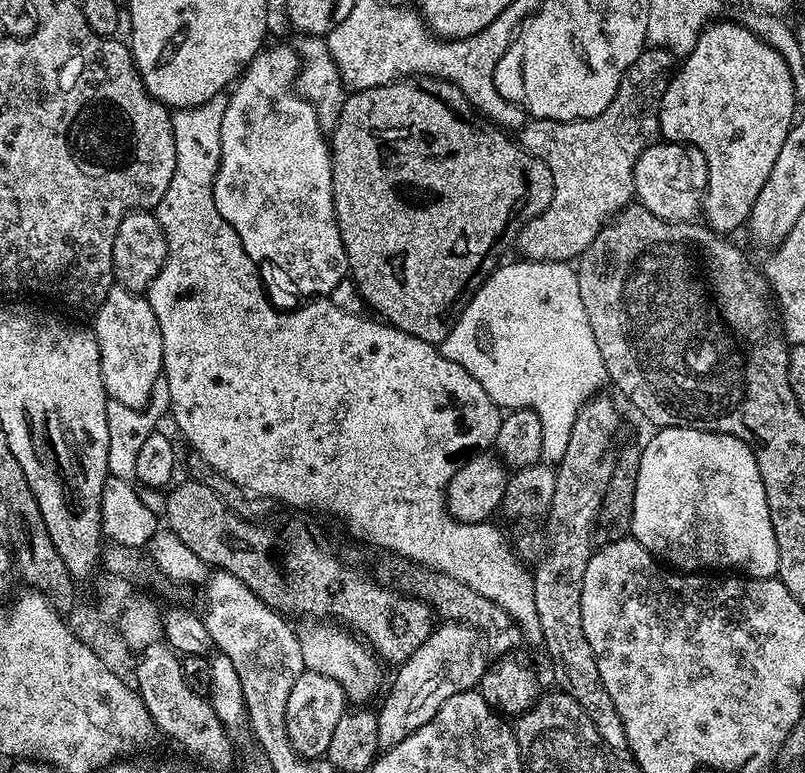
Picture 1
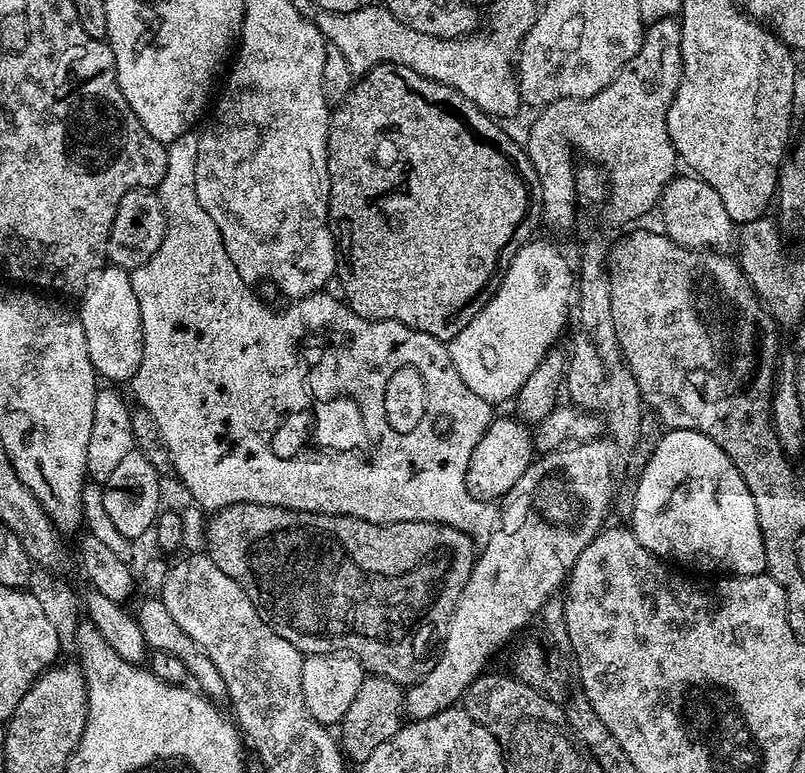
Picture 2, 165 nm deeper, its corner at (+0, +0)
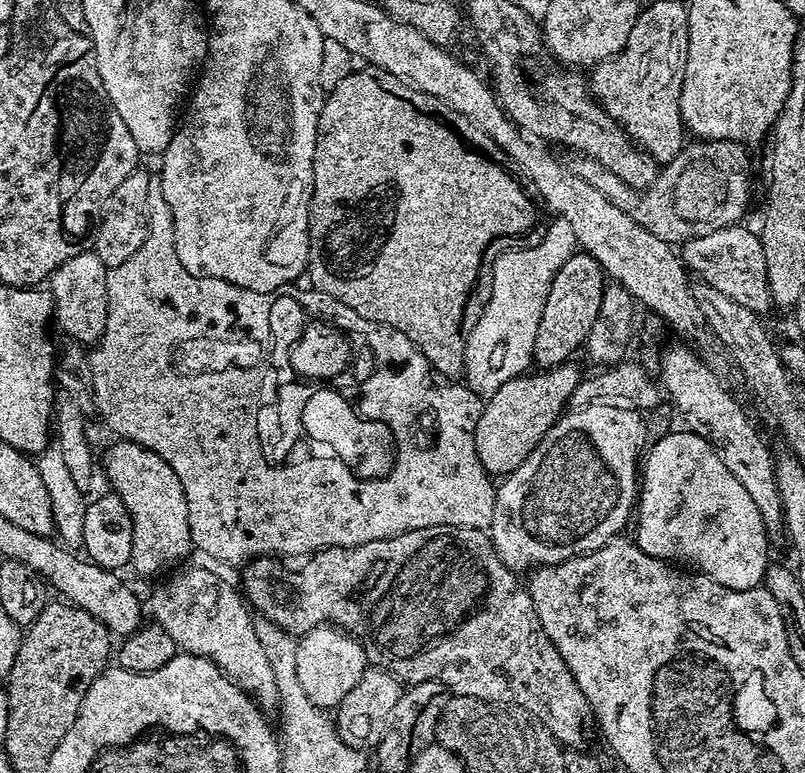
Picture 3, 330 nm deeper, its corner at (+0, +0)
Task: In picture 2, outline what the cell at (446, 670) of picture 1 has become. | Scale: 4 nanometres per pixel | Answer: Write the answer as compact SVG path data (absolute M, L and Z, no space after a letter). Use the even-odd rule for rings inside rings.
M600 438L588 439L584 443L573 442L567 447L554 449L553 452L541 455L539 458L533 459L532 464L526 470L526 474L522 474L522 478L518 478L518 482L514 482L511 490L505 494L503 500L499 501L500 523L496 529L490 534L490 538L483 545L482 551L477 555L476 565L472 568L470 578L466 582L466 586L462 590L462 594L458 598L458 606L452 612L452 616L448 619L446 627L442 632L442 644L444 640L444 649L431 661L430 667L423 676L414 684L407 685L404 693L404 713L409 721L421 720L422 718L430 718L434 714L438 714L442 710L453 707L467 692L469 686L485 671L484 668L488 664L488 659L507 642L521 631L519 630L523 624L528 624L532 619L541 615L544 603L552 596L557 595L558 589L567 581L568 573L572 571L574 562L578 562L578 554L582 554L582 550L586 550L586 546L590 546L590 542L605 527L604 515L608 512L608 503L612 500L612 456L609 445L603 444Z

